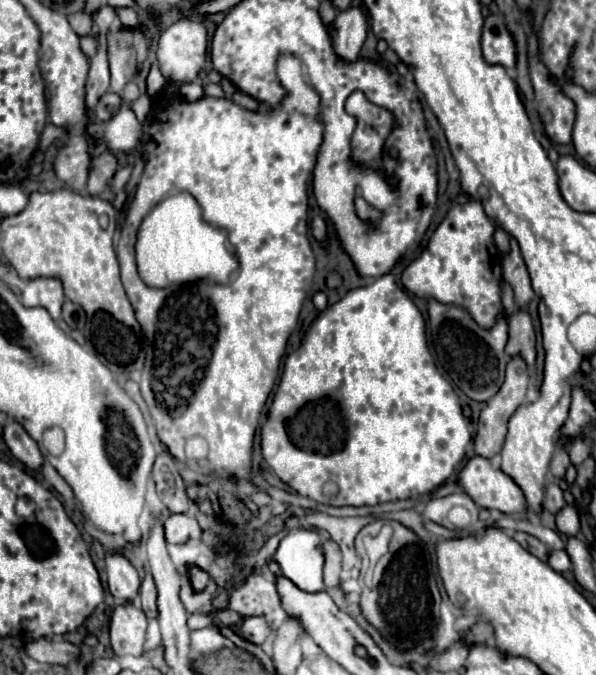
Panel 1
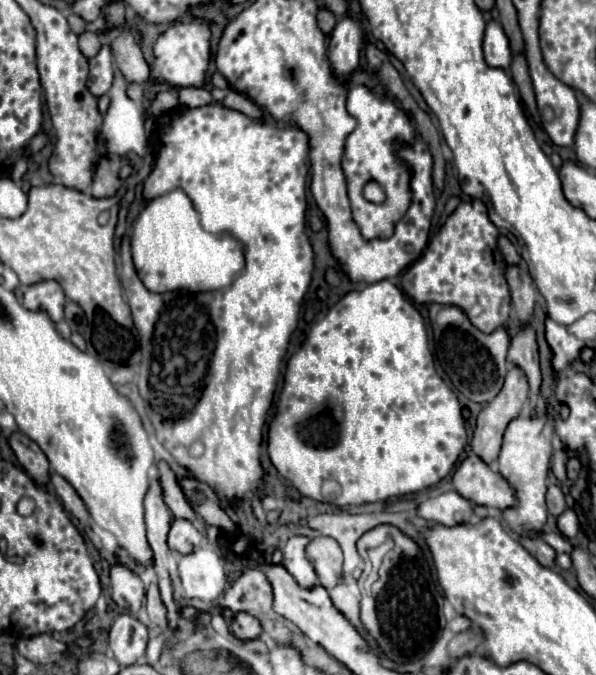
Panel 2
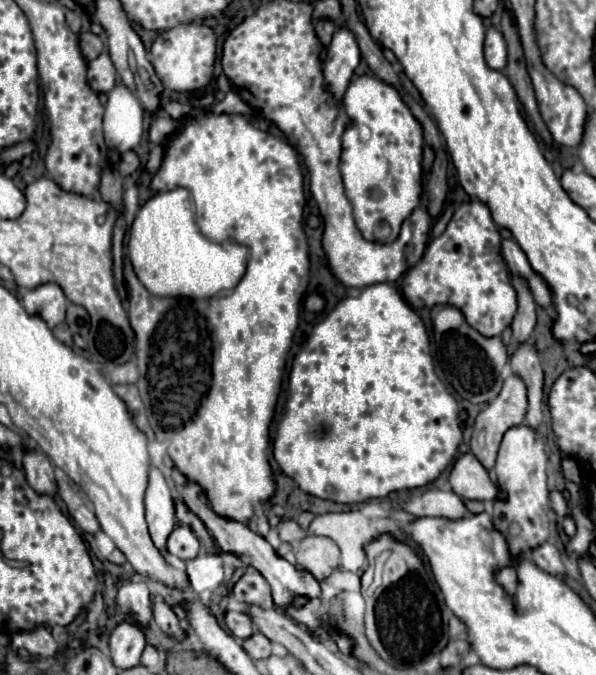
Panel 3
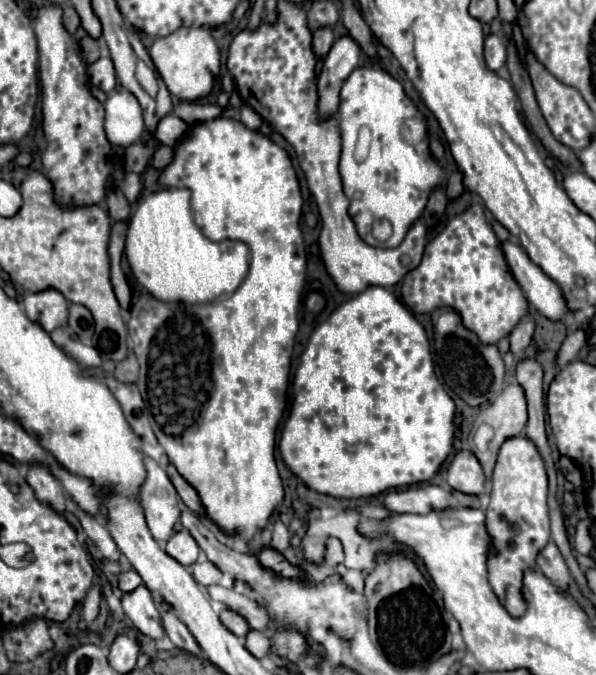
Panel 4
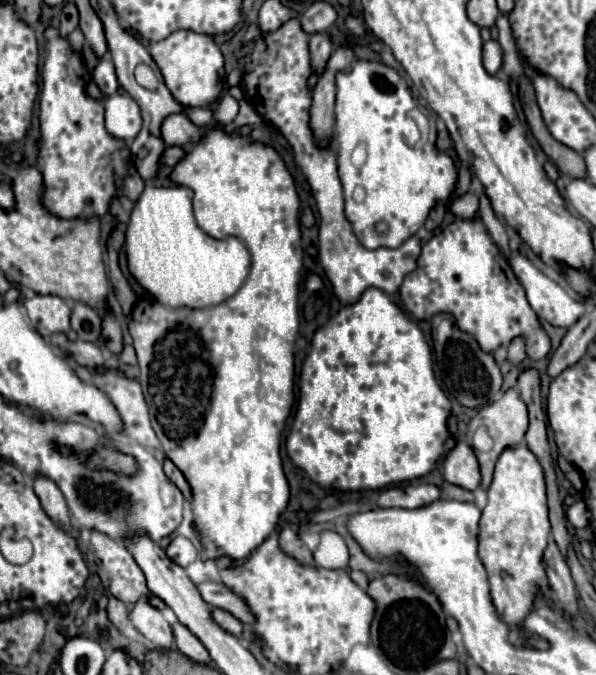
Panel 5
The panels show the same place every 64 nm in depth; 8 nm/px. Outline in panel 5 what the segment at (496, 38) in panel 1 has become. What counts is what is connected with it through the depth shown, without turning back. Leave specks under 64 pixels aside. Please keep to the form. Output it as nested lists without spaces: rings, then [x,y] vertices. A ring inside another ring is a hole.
[[[488,40],[488,42],[484,42],[482,58],[484,58],[484,68],[486,68],[490,74],[496,74],[496,72],[502,68],[504,54],[502,54],[502,48],[500,48],[498,40]]]

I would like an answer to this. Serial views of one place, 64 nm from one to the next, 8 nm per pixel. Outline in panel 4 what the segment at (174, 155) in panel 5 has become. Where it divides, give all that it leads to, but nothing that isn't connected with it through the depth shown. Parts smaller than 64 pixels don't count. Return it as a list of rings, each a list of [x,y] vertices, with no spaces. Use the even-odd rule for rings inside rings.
[[[160,144],[160,146],[156,148],[152,160],[150,160],[150,166],[152,166],[154,170],[162,170],[162,168],[172,160],[172,154],[174,154],[174,150],[172,150],[170,146],[162,146],[162,144]]]

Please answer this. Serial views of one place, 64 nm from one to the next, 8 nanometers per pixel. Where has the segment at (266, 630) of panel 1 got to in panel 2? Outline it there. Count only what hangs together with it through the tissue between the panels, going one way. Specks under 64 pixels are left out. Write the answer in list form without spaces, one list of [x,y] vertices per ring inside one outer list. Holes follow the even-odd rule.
[[[238,612],[236,618],[230,622],[230,630],[240,640],[258,640],[262,636],[262,622],[252,614]]]

